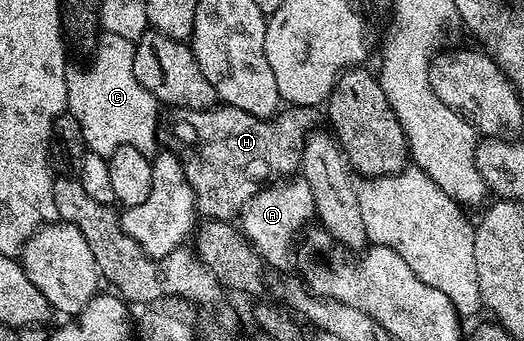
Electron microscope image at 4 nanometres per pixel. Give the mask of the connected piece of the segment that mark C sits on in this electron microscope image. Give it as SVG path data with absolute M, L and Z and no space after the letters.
M101 32L96 48L90 53L92 62L85 69L73 68L69 72L66 109L78 119L89 152L106 158L120 146L137 147L149 155L157 152L158 115L162 105L134 75L135 50L135 44L122 39L122 35Z

